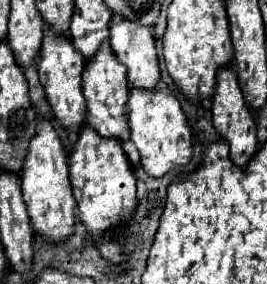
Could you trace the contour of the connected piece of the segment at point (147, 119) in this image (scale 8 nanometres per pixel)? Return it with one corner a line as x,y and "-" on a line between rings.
130,87
126,103
126,119
130,127
130,139
140,151
140,163
152,177
160,177
176,165
186,165
192,157
192,133
180,101
160,87
140,89

